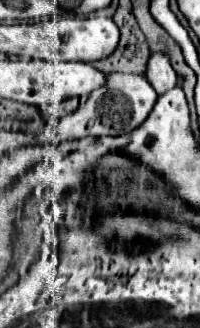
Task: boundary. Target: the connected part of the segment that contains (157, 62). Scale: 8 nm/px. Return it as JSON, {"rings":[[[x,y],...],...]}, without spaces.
{"rings":[[[151,54],[145,76],[149,84],[153,84],[157,94],[165,94],[165,90],[171,90],[173,86],[177,86],[177,74],[171,68],[169,58],[165,54]]]}

